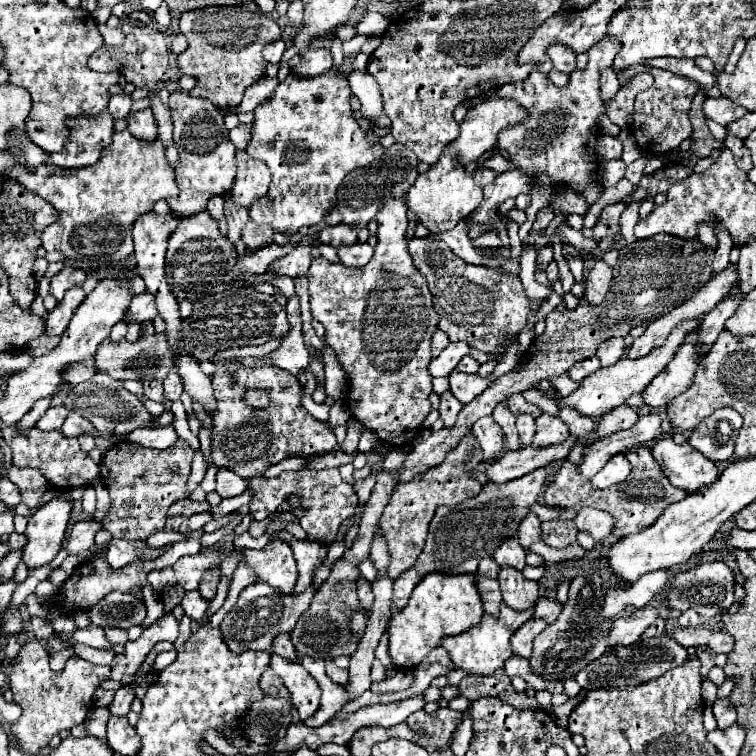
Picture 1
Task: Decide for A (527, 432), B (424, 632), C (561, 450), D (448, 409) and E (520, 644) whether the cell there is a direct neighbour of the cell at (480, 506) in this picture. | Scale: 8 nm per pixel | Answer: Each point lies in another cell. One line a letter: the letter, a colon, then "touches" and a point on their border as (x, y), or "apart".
A: apart
B: touches (442, 573)
C: touches (520, 476)
D: apart
E: apart

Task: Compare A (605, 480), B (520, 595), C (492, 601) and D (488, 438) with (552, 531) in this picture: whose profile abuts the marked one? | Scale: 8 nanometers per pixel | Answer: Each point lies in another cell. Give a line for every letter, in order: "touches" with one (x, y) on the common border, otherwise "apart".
A: apart
B: apart
C: apart
D: apart

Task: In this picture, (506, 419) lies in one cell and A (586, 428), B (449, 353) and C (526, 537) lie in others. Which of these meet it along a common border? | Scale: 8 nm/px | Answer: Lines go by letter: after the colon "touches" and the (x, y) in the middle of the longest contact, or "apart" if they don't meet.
A: apart
B: apart
C: apart

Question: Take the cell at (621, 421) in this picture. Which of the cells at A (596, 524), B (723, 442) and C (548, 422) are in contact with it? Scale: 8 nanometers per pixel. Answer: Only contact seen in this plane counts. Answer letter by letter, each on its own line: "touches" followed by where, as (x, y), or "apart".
A: apart
B: apart
C: apart

